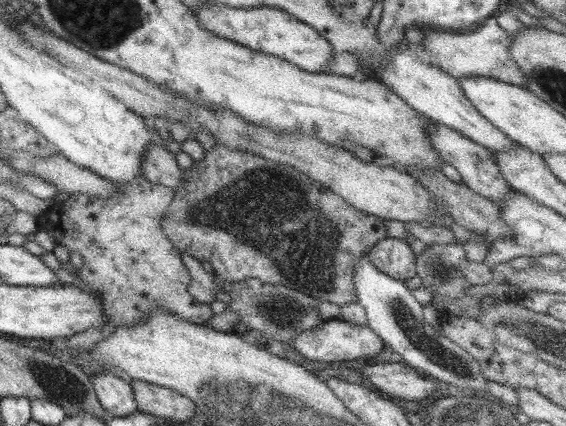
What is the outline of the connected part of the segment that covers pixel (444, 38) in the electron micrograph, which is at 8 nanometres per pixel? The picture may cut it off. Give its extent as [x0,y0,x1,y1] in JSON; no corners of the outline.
[421,16,527,87]

